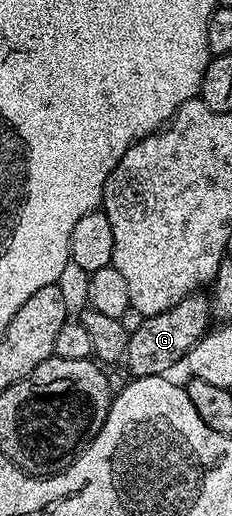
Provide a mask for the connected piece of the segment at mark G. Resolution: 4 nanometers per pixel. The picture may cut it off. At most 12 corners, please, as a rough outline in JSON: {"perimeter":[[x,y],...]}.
{"perimeter":[[202,291],[143,317],[125,372],[161,377],[181,366],[211,325]]}

